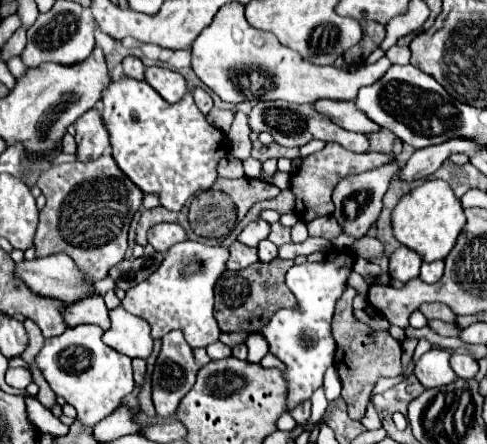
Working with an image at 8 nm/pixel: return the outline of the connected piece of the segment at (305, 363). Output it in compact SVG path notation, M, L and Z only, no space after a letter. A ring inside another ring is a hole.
M341 250L331 262L323 260L315 264L305 262L301 266L293 266L286 274L285 283L297 298L299 308L275 312L267 326L259 330L259 334L269 344L269 352L285 362L283 378L287 382L287 412L311 398L311 394L321 386L325 370L333 364L335 340L331 336L331 318L335 302L345 290L351 268L353 256L347 250Z

